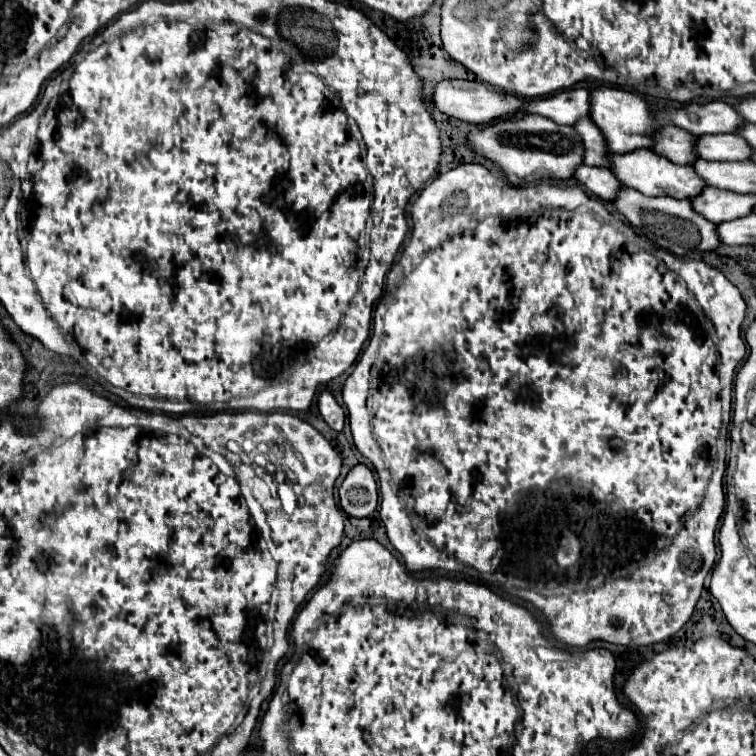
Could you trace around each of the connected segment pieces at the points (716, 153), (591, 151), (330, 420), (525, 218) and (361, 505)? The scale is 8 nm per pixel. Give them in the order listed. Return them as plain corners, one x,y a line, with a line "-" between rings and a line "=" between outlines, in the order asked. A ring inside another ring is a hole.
705,134
695,142
695,152
703,160
745,160
751,156
749,144
735,134
=
581,118
577,120
577,124
573,124
573,128
575,132
579,132
583,148
585,148
583,162
589,166
607,166
607,160
605,160
607,148
597,126
589,118
=
321,392
321,396
319,396
319,412
321,412
323,420
329,424
329,428
333,428
337,432
343,430
345,412
329,392
=
459,164
433,178
411,204
411,220
411,240
386,277
383,295
388,296
382,296
375,307
369,346
343,386
343,404
355,446
377,472
381,492
379,514
391,546
403,556
409,572
445,570
469,578
475,574
475,580
503,586
509,594
543,610
555,638
569,646
581,648
591,640
649,646
677,634
691,618
701,598
705,576
713,572
717,558
715,530
725,510
723,474
733,380
735,368
747,352
741,336
745,302
737,286
705,262
681,260
669,252
665,262
655,258
643,246
651,244
646,237
631,230
621,216
611,216
579,186
539,182
515,188
481,164
-
699,310
711,320
717,344
713,342
713,332
709,334
701,328
-
487,526
497,530
489,532
-
687,550
701,554
701,572
685,574
681,568
681,556
=
363,464
351,468
339,488
339,504
351,518
367,518
377,506
377,484
371,470

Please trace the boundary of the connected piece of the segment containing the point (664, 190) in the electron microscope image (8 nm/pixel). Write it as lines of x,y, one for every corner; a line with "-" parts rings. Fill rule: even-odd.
639,148
637,152
629,154
613,154
609,160
609,170
621,180
621,184
635,188
647,196
673,196
673,198
687,198
687,196
697,196
701,188
705,188
705,182
693,172
691,166
679,166
669,162
663,156
657,156
651,150

